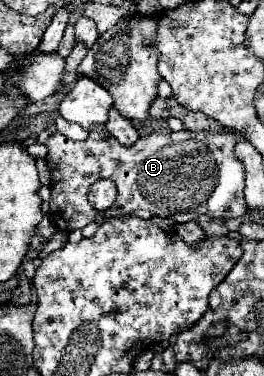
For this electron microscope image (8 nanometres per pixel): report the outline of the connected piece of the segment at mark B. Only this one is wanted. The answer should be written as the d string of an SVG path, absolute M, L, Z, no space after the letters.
M94 125L86 141L72 141L60 133L50 135L48 139L48 159L46 165L50 169L50 219L56 229L70 233L74 229L82 229L84 225L94 221L96 209L88 201L88 191L92 183L98 179L112 179L118 189L118 197L110 209L104 211L104 217L122 217L130 215L136 209L148 209L152 215L170 217L176 223L194 221L198 215L210 217L242 217L248 207L244 201L244 165L234 157L236 135L232 131L210 133L210 131L170 131L168 127L156 129L150 135L140 137L132 147L120 145L104 125Z

